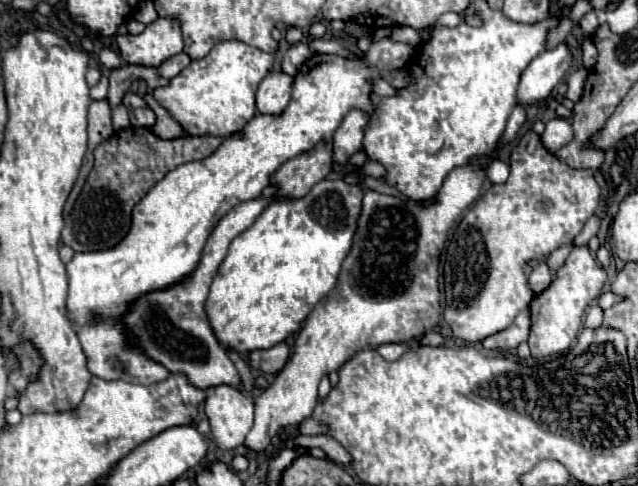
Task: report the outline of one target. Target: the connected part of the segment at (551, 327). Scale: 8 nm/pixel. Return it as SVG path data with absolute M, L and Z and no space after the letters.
M588 247L572 249L566 263L558 271L556 281L550 283L550 287L544 289L540 295L536 295L530 303L532 329L530 329L528 345L530 345L530 351L534 357L552 357L552 355L566 353L570 349L572 341L578 335L586 307L594 299L598 299L604 283L606 283L606 271L596 261L592 251Z

